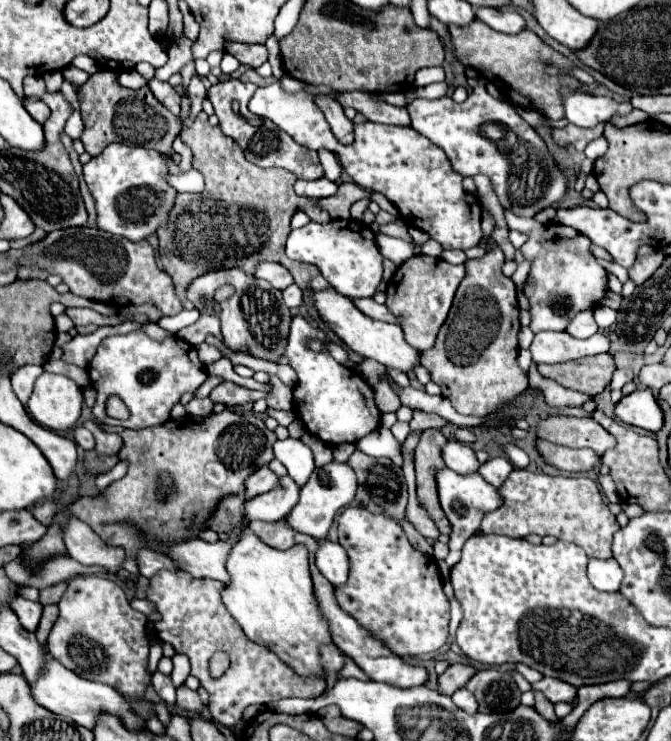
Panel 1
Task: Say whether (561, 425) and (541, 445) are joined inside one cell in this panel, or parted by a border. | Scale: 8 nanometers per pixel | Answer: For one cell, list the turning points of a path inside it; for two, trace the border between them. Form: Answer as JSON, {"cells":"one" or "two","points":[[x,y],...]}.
{"cells":"two","points":[[537,438],[543,438],[548,440],[548,442],[573,449],[589,448],[599,457]]}

